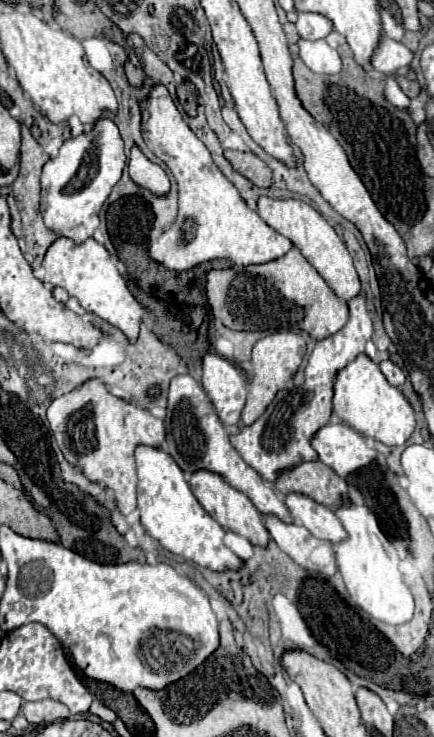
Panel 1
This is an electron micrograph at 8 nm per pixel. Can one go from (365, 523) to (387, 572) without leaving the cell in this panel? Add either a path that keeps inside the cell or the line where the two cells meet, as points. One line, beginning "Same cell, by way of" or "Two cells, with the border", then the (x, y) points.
Same cell, by way of (363, 532), (379, 568)

